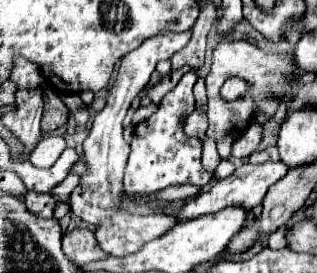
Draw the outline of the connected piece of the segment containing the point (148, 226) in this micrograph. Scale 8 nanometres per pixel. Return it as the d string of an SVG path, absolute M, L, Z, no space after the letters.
M193 29L187 31L163 31L155 37L145 39L135 51L127 53L121 59L121 67L117 73L117 79L107 95L107 105L101 113L95 115L93 127L89 137L83 143L83 161L87 163L89 171L81 177L79 187L73 189L71 195L71 213L81 217L83 221L97 225L95 237L101 245L101 249L115 257L125 257L135 251L139 251L145 243L165 235L171 227L177 225L177 219L173 215L129 215L117 209L121 203L121 185L123 185L123 171L129 157L129 145L123 139L123 119L127 115L127 109L131 107L131 101L137 97L137 93L149 83L151 73L155 71L155 65L161 59L171 59L177 51L181 51L191 41Z

